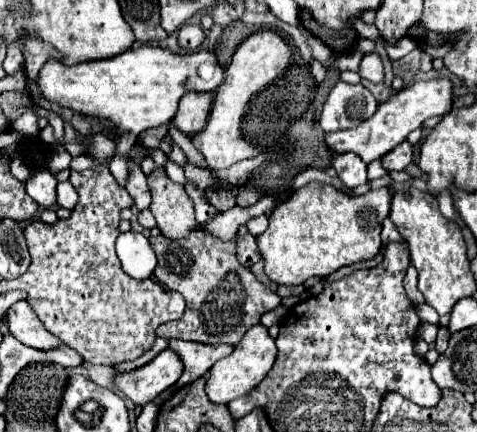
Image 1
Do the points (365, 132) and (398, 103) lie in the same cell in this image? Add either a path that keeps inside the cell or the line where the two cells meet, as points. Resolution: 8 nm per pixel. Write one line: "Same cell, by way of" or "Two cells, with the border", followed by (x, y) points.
Same cell, by way of (365, 127), (382, 114)

